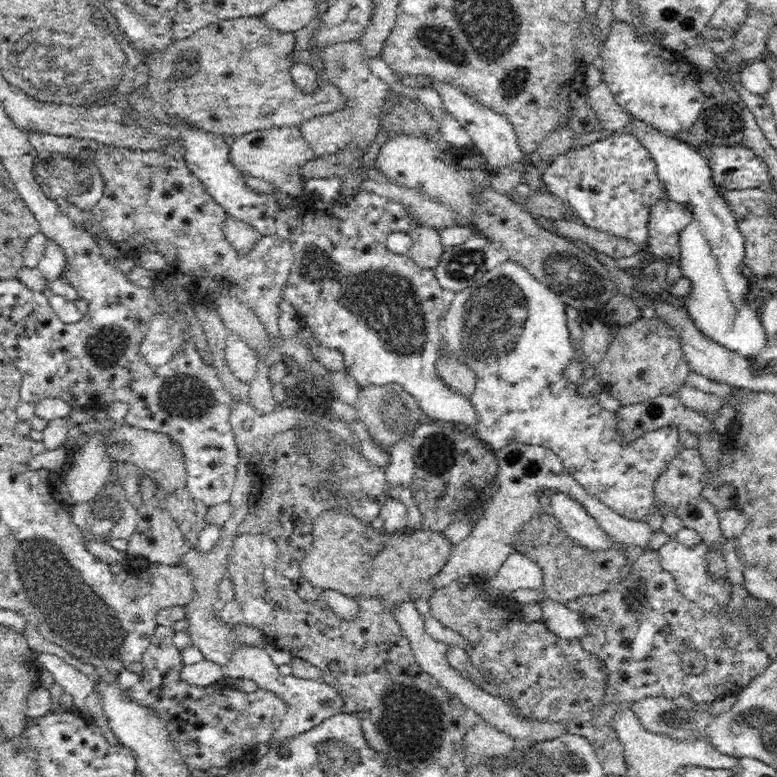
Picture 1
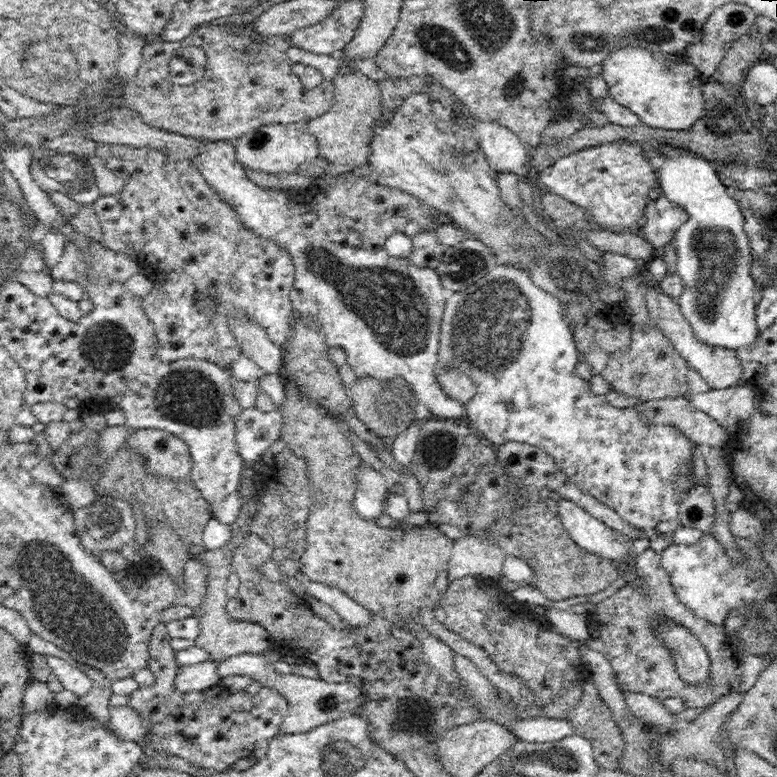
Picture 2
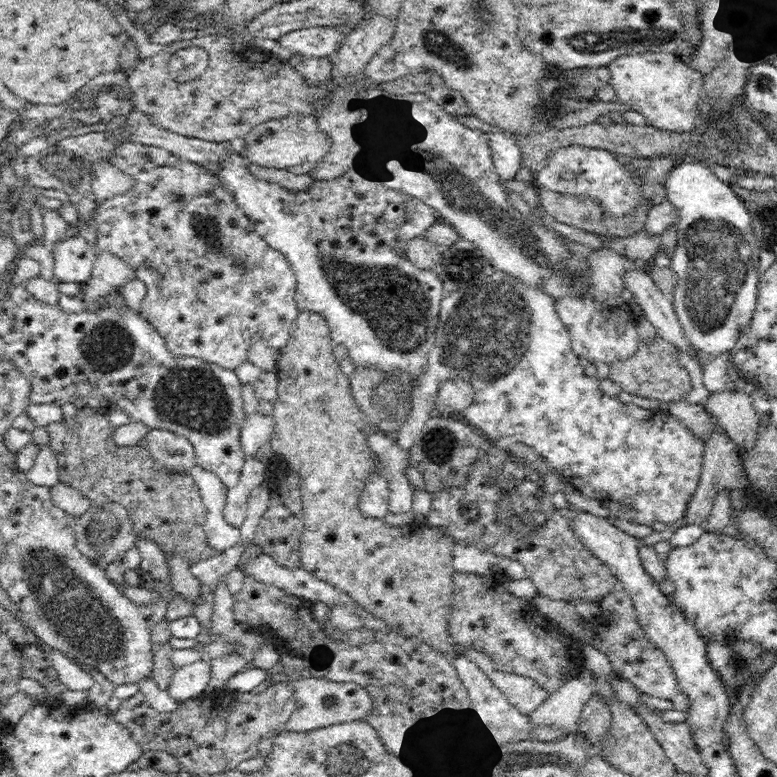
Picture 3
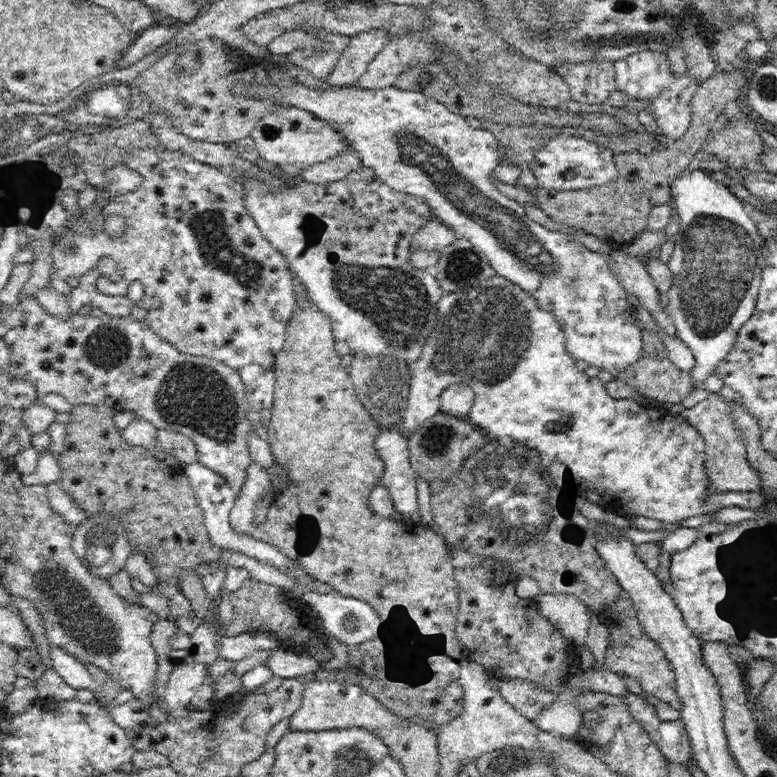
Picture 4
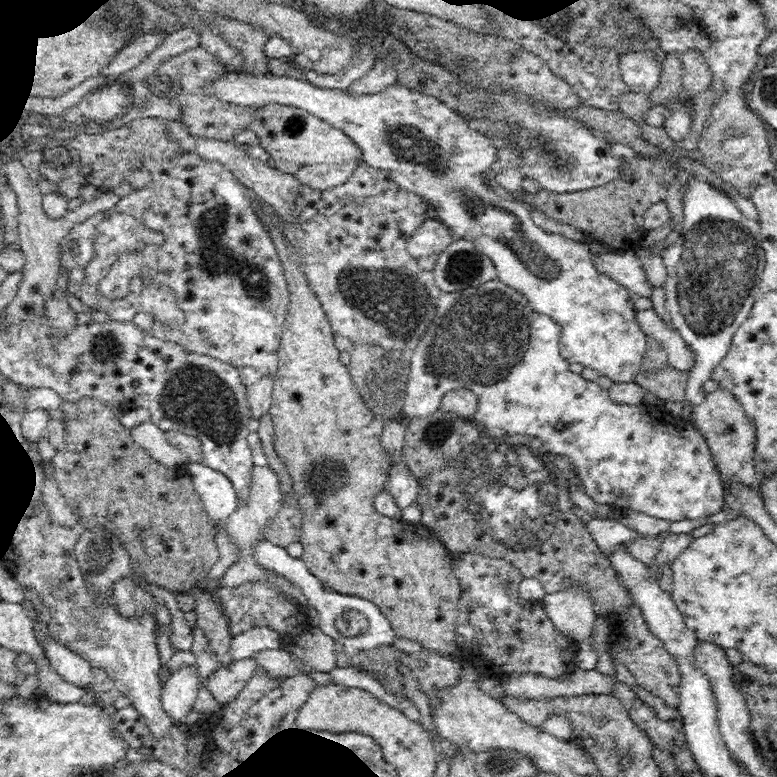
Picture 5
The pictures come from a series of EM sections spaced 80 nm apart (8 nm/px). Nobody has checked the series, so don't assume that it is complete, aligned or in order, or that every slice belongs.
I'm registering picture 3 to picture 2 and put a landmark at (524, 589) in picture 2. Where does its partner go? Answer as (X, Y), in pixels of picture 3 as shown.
(524, 589)

